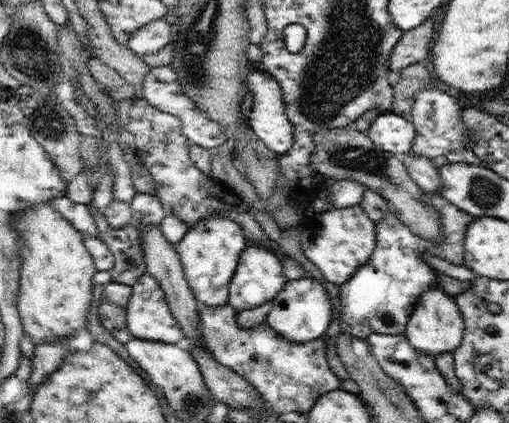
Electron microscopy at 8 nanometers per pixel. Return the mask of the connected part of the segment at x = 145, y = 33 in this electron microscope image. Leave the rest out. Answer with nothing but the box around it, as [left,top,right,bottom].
[126,17,170,55]

